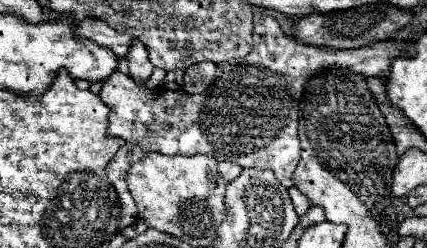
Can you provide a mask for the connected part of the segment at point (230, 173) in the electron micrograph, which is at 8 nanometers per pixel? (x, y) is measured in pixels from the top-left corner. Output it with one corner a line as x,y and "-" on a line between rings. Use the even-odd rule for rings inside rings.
220,162
218,170
220,170
220,174
222,174
226,180
234,180
234,178
238,178
240,172
242,172
242,168
236,166
236,164
232,164
232,162

